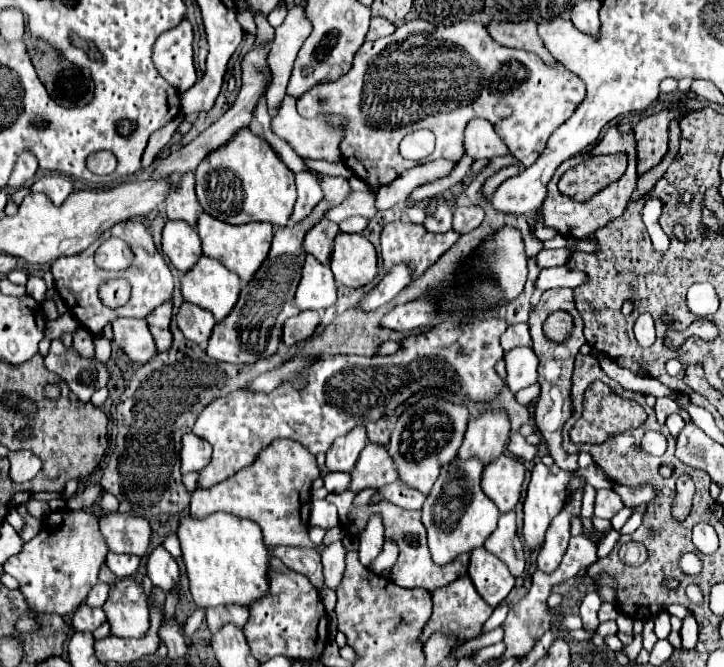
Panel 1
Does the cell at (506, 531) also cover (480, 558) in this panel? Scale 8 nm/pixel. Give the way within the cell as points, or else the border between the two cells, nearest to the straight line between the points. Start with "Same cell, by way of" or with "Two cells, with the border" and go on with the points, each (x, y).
Two cells, with the border (484, 546), (487, 551), (501, 559), (516, 578)

